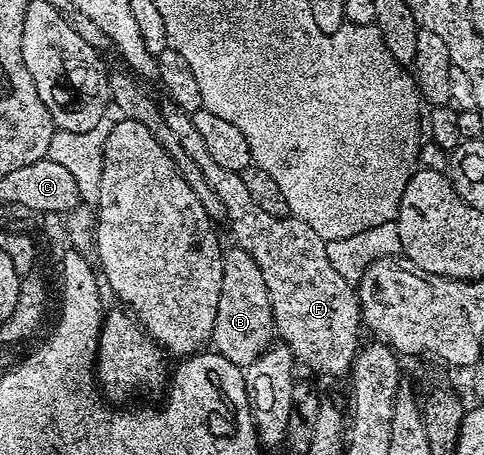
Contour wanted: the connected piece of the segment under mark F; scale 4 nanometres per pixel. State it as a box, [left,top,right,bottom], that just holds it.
[161,99,361,378]

